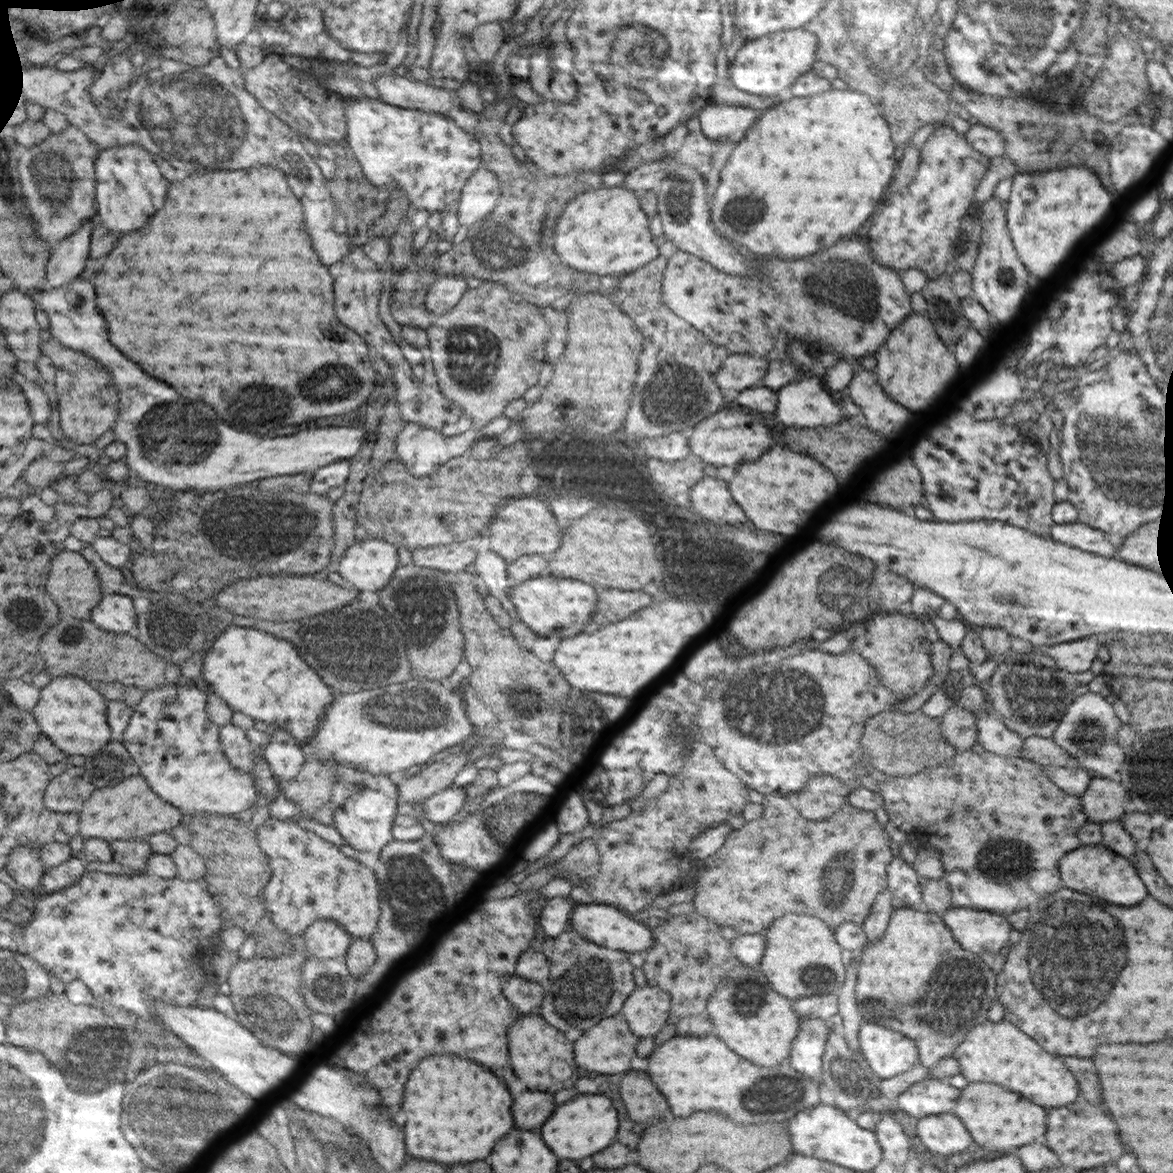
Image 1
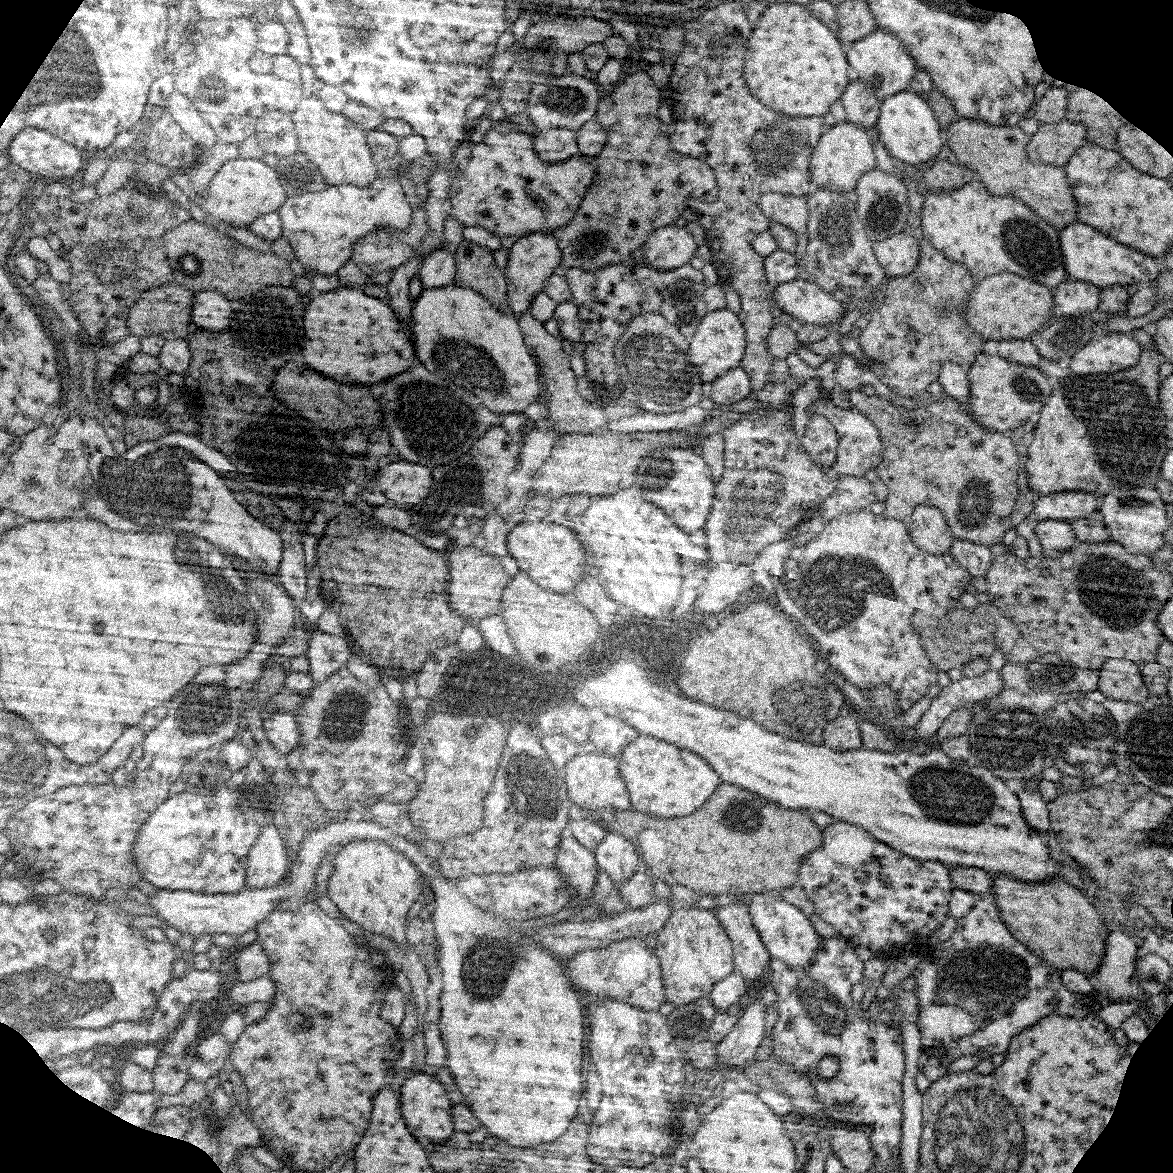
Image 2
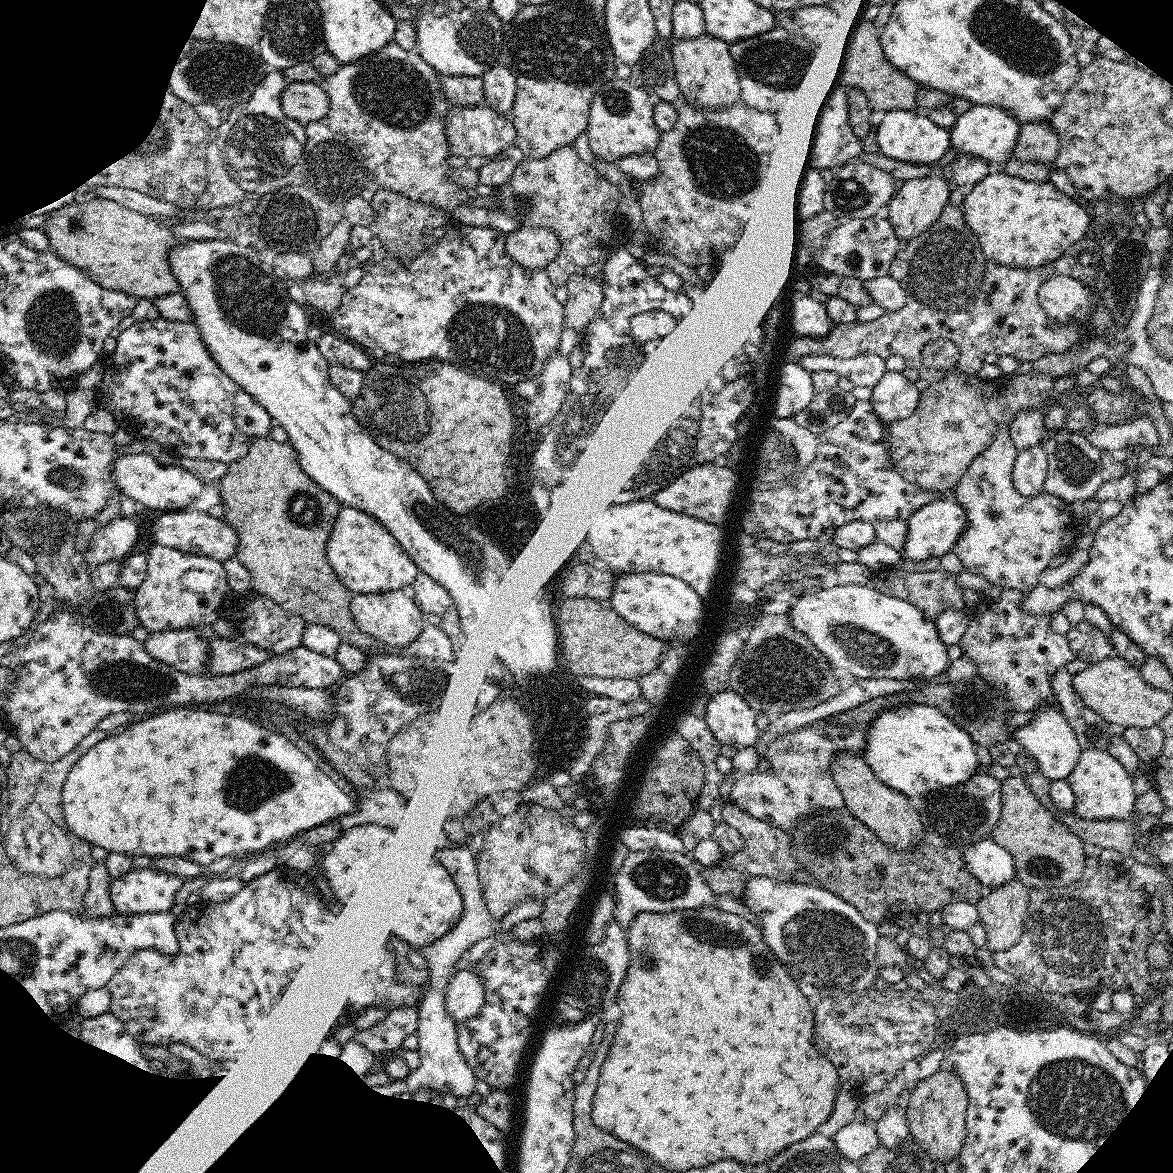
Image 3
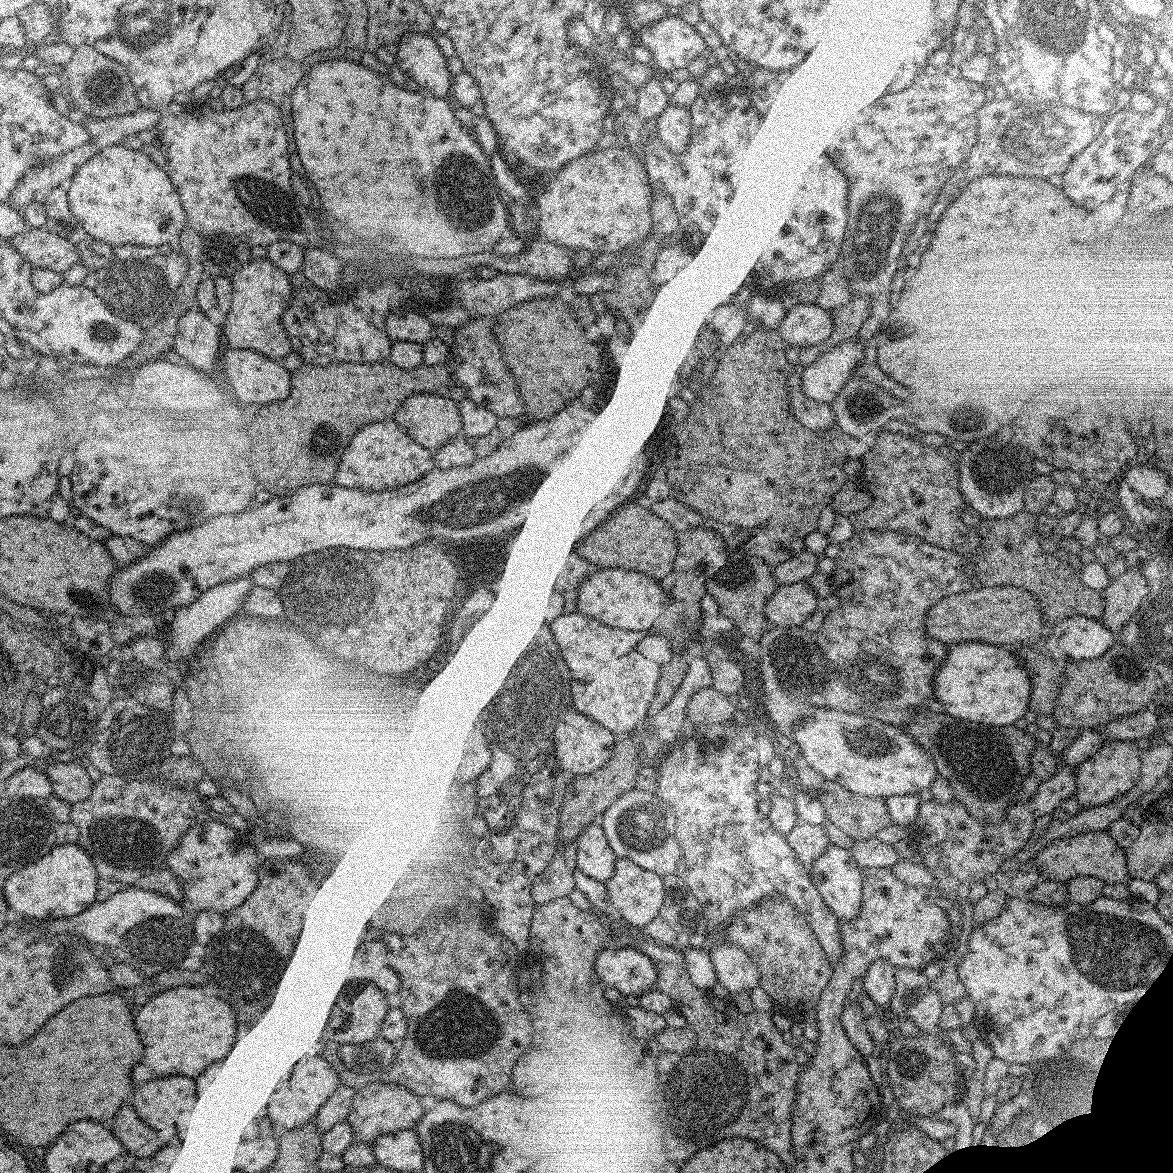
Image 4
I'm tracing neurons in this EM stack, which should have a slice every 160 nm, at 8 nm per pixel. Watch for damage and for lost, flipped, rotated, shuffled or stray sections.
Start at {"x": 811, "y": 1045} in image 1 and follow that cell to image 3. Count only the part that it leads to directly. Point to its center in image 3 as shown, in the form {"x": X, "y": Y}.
{"x": 688, "y": 21}

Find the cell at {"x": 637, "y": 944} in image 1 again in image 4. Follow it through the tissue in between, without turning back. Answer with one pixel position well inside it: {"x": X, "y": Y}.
{"x": 627, "y": 970}

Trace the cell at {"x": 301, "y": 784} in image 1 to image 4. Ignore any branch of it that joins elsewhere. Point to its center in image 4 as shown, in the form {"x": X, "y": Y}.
{"x": 858, "y": 817}

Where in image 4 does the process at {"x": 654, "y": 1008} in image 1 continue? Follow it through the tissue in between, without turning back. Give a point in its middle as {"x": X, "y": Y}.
{"x": 538, "y": 1071}

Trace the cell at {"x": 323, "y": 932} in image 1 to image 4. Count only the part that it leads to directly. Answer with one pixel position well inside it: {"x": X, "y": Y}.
{"x": 878, "y": 983}

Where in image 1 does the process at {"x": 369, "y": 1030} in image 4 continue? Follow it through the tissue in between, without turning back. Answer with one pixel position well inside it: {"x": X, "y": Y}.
{"x": 802, "y": 959}

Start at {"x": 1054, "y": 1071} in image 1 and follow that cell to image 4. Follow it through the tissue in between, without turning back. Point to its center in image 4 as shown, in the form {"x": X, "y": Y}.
{"x": 183, "y": 1031}

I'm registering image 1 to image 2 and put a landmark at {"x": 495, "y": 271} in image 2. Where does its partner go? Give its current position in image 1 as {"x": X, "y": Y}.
{"x": 336, "y": 807}

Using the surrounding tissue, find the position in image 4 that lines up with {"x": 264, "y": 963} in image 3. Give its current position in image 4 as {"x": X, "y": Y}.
{"x": 550, "y": 62}

